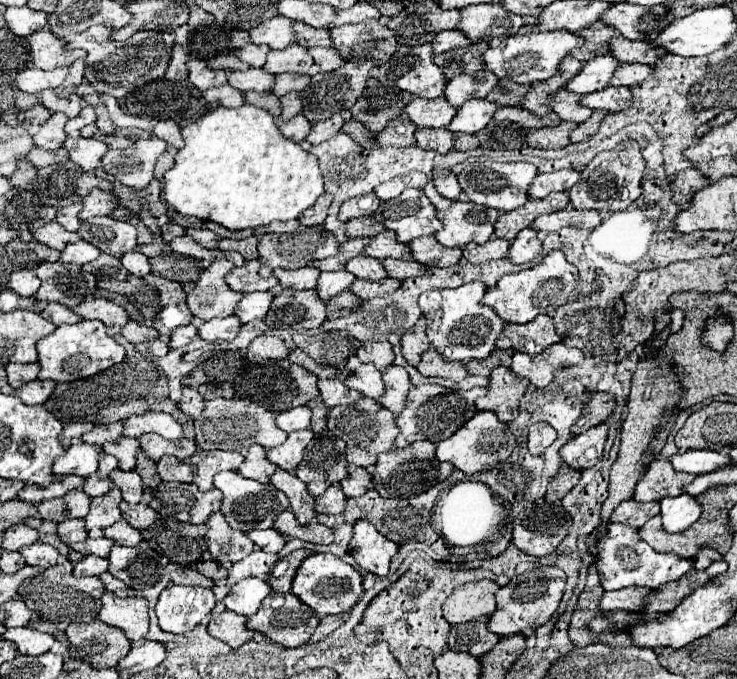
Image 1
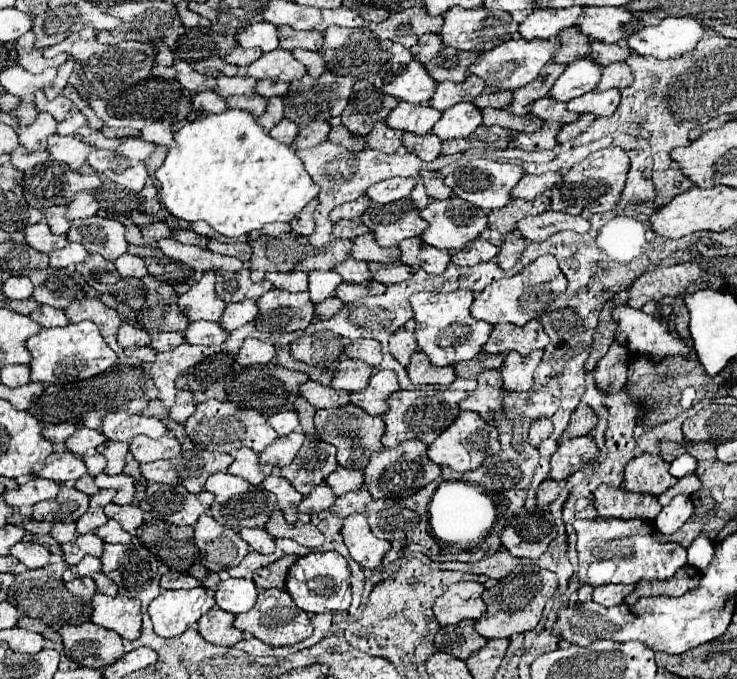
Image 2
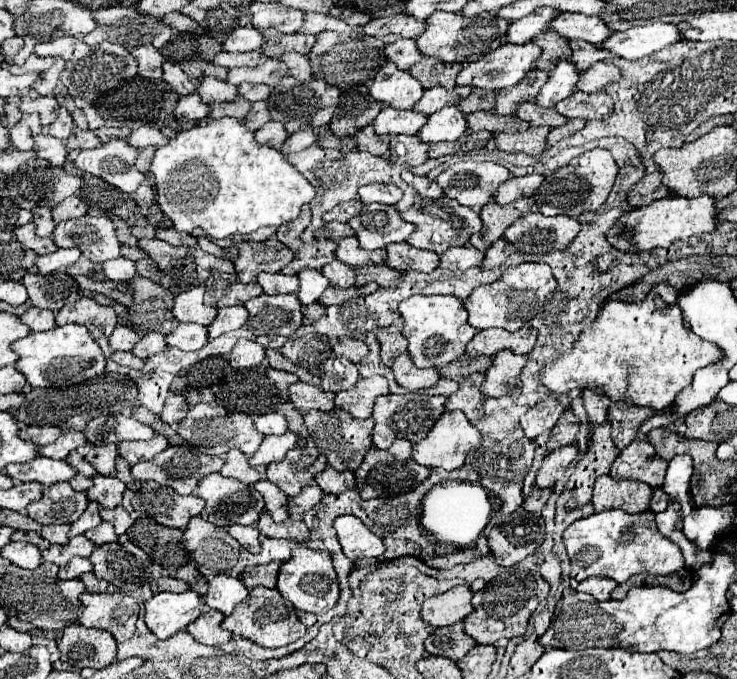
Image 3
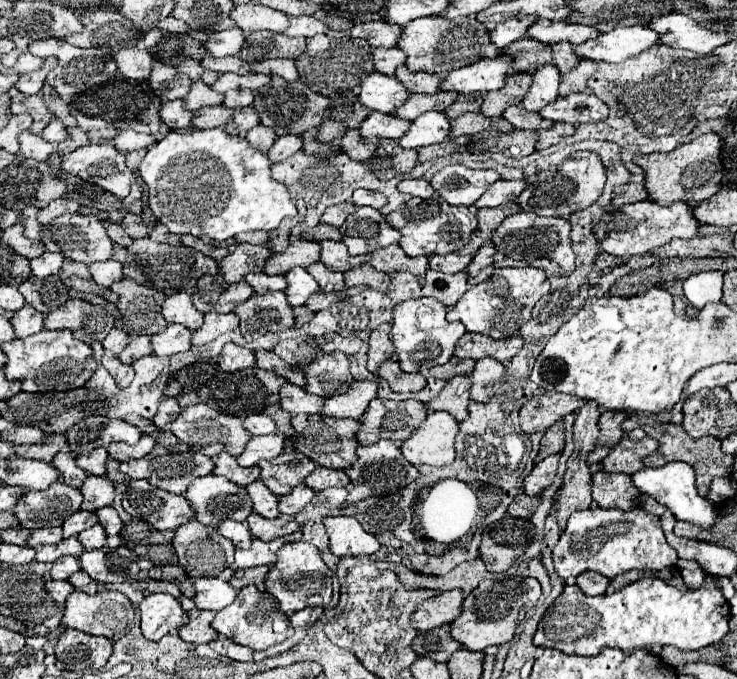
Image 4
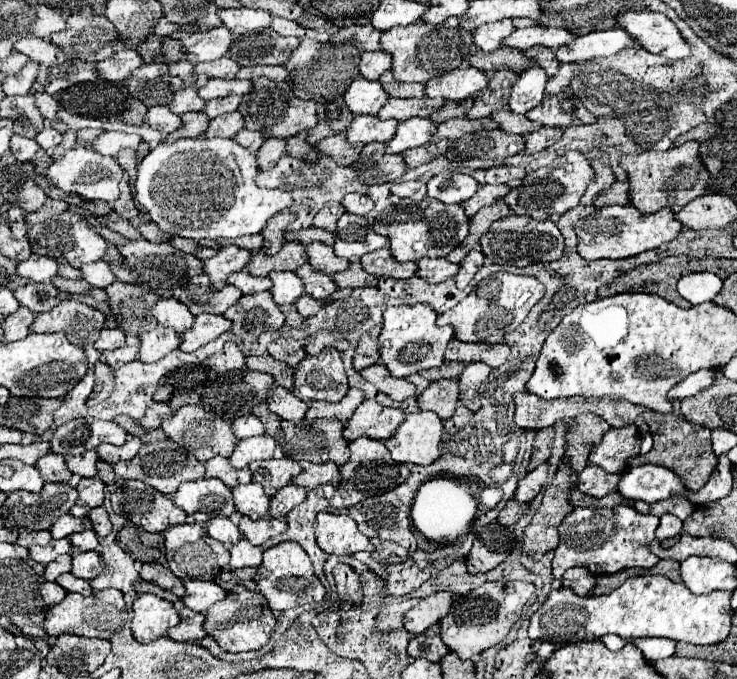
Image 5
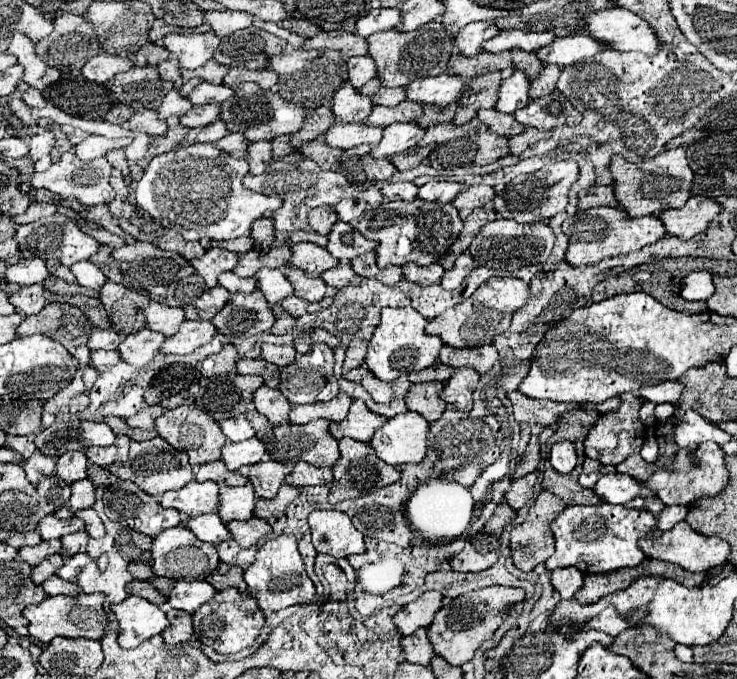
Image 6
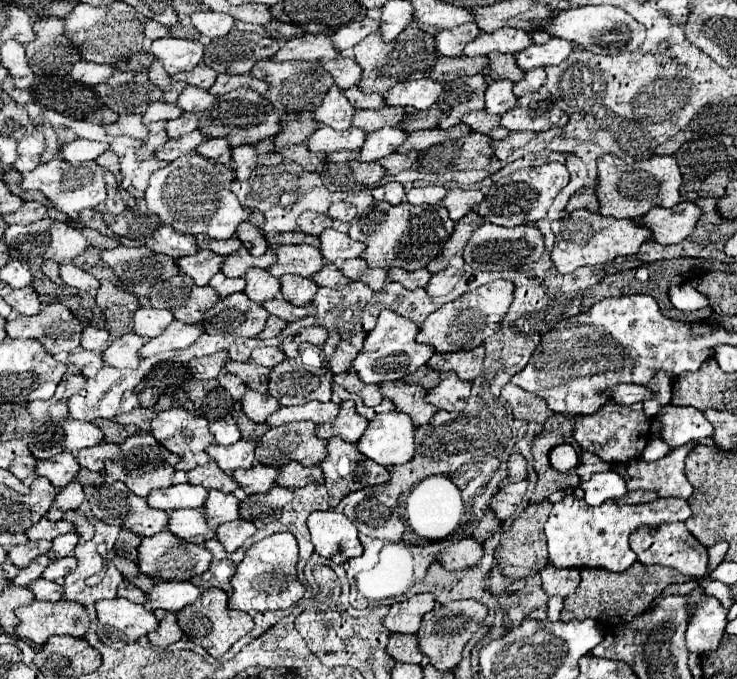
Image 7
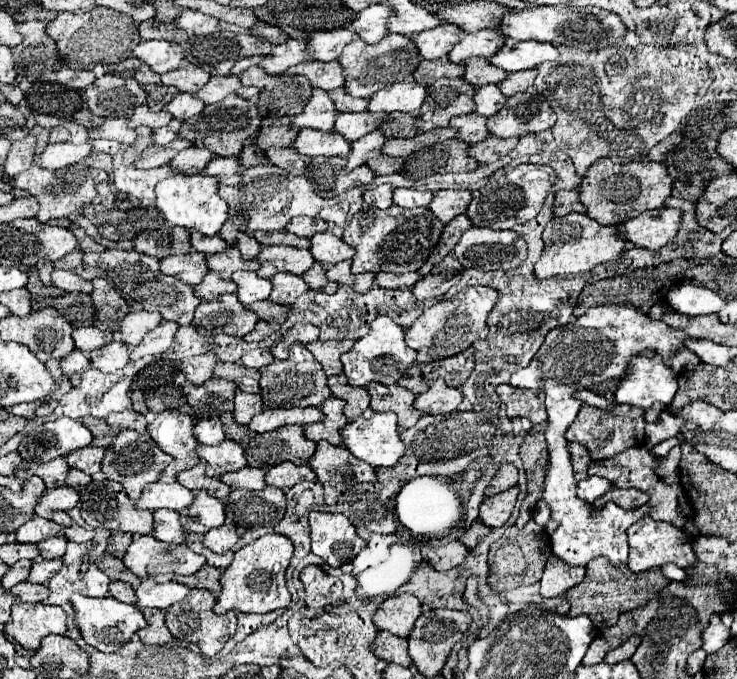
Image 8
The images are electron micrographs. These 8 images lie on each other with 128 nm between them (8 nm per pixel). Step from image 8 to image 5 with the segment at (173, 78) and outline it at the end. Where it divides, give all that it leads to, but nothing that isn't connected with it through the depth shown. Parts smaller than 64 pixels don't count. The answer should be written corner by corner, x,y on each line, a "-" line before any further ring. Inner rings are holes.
224,56
224,58
218,58
218,60
212,60
212,62
202,62
202,64
196,64
194,66
194,72
196,74
206,74
210,78
236,78
236,72
238,72
238,62
234,62
232,58

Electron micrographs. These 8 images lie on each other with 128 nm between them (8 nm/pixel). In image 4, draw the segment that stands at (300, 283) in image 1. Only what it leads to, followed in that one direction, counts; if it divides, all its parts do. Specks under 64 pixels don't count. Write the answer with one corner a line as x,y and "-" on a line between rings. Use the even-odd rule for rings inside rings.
260,272
260,274
246,274
244,280
254,288
256,294
286,290
286,278
284,276
268,276
268,274

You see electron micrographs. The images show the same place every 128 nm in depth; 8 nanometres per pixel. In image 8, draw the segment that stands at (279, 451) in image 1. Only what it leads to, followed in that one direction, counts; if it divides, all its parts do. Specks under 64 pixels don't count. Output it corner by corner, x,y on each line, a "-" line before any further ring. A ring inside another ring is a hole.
224,440
222,444
218,446
206,446
206,444
200,444
196,448
198,456
202,460
208,462
208,468
206,468
206,474
210,476
222,476
226,472
234,472
234,470
242,470
248,462
246,462
246,456
244,456
244,448
234,442
234,440

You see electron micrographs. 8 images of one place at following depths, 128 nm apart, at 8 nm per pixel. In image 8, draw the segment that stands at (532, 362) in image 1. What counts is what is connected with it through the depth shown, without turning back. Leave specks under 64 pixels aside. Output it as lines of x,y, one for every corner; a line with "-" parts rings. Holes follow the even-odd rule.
442,378
432,382
430,390
420,394
414,402
414,408
422,410
424,414
448,414
454,412
460,402
464,400
464,394
460,388
450,388

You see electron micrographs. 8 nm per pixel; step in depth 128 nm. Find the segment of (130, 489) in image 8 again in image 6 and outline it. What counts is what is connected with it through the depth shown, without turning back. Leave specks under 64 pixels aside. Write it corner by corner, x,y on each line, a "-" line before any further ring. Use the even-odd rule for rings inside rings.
156,436
146,442
132,442
130,444
130,456
126,462
114,462
110,466
110,472
122,480
136,482
142,490
146,490
152,496
162,496
168,490
178,490
184,484
194,480
192,466
188,462
188,454
174,450
164,438

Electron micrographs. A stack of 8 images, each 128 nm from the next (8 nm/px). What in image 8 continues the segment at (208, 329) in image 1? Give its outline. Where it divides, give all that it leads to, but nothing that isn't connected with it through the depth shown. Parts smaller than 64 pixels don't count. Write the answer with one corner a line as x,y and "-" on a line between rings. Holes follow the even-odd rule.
114,338
110,344
102,346
100,350
94,350
90,354
90,360
92,366
102,372
116,372
130,362
130,348
120,338

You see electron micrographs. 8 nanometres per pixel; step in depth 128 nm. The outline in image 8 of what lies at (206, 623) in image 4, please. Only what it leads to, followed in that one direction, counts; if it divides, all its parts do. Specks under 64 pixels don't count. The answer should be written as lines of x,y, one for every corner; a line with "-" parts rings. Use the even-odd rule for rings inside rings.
146,608
142,610
146,620
148,620
148,626
138,630
138,636
144,644
168,644
172,642
172,634
166,626
166,614
158,608

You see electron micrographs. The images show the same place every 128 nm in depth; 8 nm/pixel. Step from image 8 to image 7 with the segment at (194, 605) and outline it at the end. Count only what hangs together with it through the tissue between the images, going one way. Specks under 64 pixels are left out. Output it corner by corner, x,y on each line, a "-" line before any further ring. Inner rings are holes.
204,590
202,598
194,604
186,606
178,612
178,624
184,630
184,634
194,642
200,644
212,658
220,658
226,650
232,648
234,642
238,642
242,636
254,630
254,618
240,610
228,608
228,594
224,590

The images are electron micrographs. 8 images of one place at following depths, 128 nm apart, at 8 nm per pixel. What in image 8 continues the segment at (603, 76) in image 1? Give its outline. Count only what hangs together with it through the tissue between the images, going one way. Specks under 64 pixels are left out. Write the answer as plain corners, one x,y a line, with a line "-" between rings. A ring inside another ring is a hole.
488,84
478,88
474,102
476,102
476,112
488,118
498,114
498,110
502,110
502,106
506,104
506,96
502,94
502,90
498,90
498,84

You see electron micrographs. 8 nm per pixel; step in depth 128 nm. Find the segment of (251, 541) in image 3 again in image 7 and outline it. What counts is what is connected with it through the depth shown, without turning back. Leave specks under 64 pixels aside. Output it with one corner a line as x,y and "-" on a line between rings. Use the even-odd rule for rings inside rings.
190,508
172,510
168,528
176,536
180,536
180,538
184,538
184,540
188,540
192,544
204,544
206,540
216,538
216,534
208,526
206,516
202,514
202,510
190,510

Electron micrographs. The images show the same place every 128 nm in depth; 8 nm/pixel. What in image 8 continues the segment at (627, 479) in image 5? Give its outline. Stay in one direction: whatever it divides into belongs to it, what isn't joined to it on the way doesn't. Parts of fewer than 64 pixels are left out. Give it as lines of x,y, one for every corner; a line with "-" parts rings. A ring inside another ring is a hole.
590,476
578,482
578,498
582,498
584,502
594,502
602,498
610,488
612,488
612,482
606,482
600,476

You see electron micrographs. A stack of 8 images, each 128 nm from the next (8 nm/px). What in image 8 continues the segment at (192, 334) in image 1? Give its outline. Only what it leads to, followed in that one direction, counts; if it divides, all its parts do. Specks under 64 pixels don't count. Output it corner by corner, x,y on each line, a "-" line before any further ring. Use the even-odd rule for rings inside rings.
74,350
74,352
70,352
68,356
62,358
62,370
64,370
66,376
70,376
74,386
80,384
82,374
86,372
88,366
90,366
90,360
80,350

